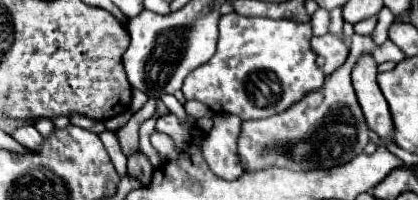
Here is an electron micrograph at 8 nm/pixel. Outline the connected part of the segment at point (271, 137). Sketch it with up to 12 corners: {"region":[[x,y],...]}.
{"region":[[351,56],[323,88],[267,120],[243,122],[245,170],[333,168],[369,128],[351,68]]}

